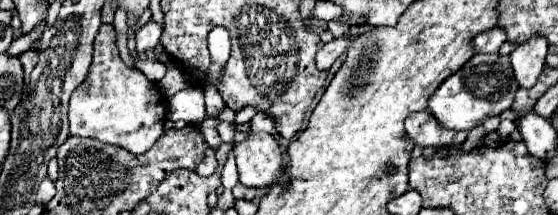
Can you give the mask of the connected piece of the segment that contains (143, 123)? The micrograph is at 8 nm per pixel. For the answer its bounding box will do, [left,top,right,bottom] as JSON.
[70,24,166,154]

